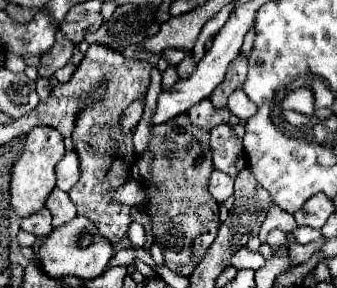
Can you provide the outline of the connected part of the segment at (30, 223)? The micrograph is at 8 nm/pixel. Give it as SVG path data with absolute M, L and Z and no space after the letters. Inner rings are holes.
M44 207L28 217L22 219L22 229L36 235L36 237L46 237L50 231L52 231L52 225L50 225L52 217L50 217L50 211Z

